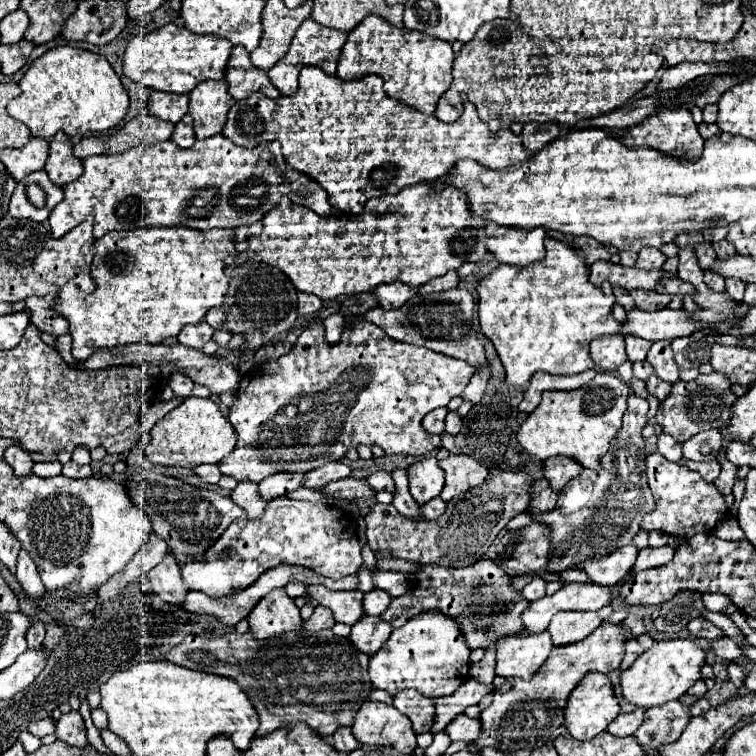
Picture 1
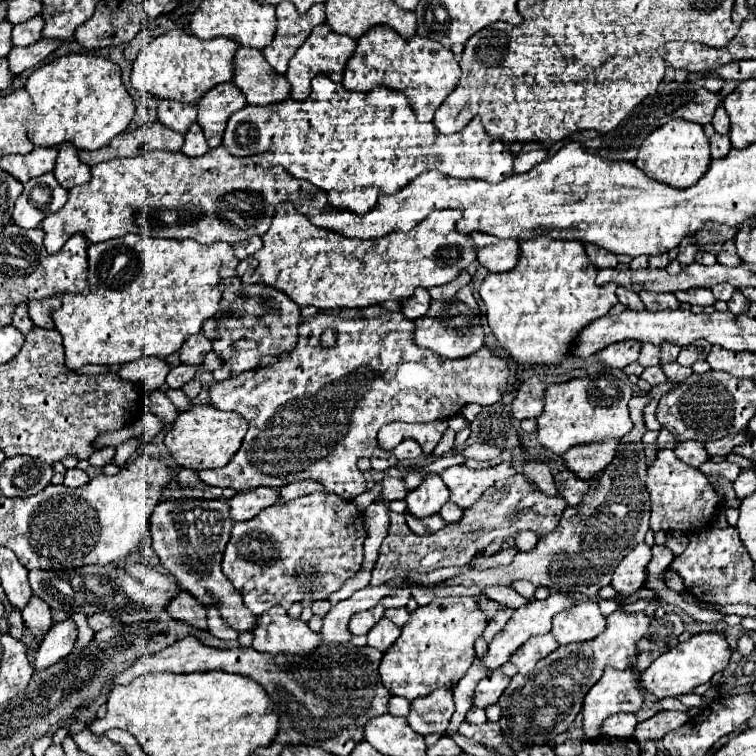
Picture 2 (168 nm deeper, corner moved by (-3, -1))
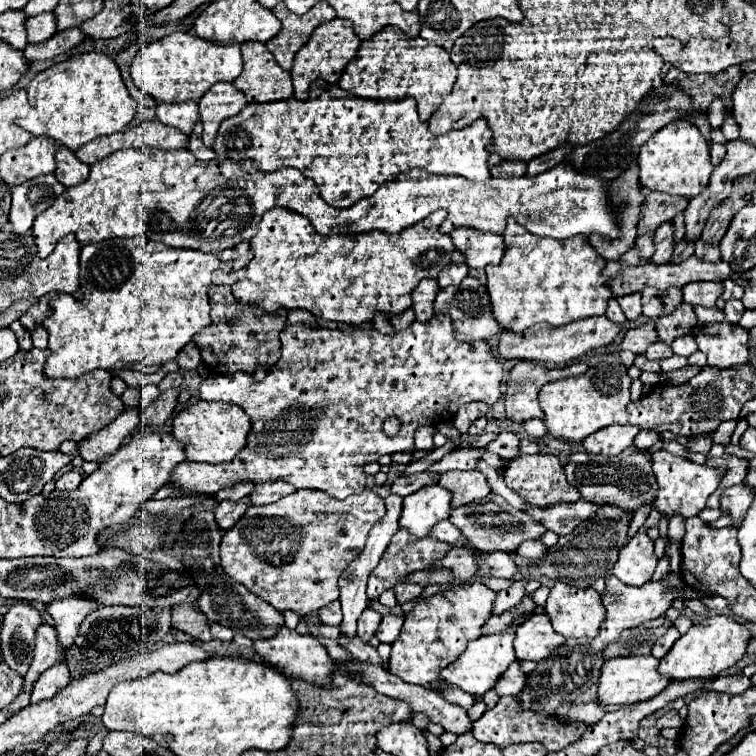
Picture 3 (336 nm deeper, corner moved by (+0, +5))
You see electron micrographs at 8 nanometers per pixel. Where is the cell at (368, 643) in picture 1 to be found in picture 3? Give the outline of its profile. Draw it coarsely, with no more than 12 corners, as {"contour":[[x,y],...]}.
{"contour":[[383,616],[377,638],[393,644],[401,632],[405,616]]}

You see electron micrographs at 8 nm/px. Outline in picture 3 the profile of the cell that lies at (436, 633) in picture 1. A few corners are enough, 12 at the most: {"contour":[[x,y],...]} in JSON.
{"contour":[[485,584],[419,600],[389,672],[425,688],[481,636]]}

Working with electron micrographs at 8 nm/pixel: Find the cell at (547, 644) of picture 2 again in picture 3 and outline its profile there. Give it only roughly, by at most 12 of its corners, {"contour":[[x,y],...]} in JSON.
{"contour":[[537,612],[517,628],[519,660],[539,662],[565,638]]}

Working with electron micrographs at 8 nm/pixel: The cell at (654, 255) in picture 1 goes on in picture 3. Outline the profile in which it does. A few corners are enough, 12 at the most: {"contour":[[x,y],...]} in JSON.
{"contour":[[673,224],[655,230],[655,264],[671,260],[675,250]]}

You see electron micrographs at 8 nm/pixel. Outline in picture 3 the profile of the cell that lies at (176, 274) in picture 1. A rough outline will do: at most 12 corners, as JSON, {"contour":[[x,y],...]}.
{"contour":[[81,248],[49,378],[161,366],[211,324],[215,254]]}

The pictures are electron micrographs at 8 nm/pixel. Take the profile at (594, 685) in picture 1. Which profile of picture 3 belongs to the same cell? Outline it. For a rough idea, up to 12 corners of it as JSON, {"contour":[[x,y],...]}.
{"contour":[[655,656],[611,658],[599,702],[635,704],[663,692],[671,676]]}

